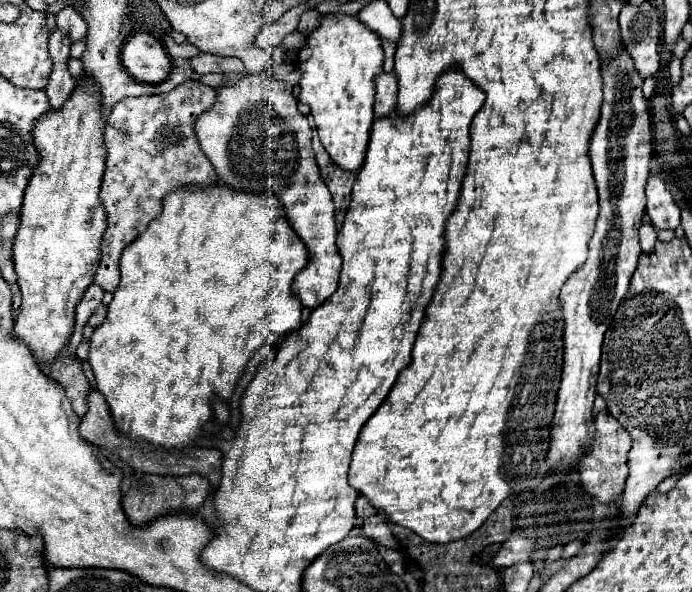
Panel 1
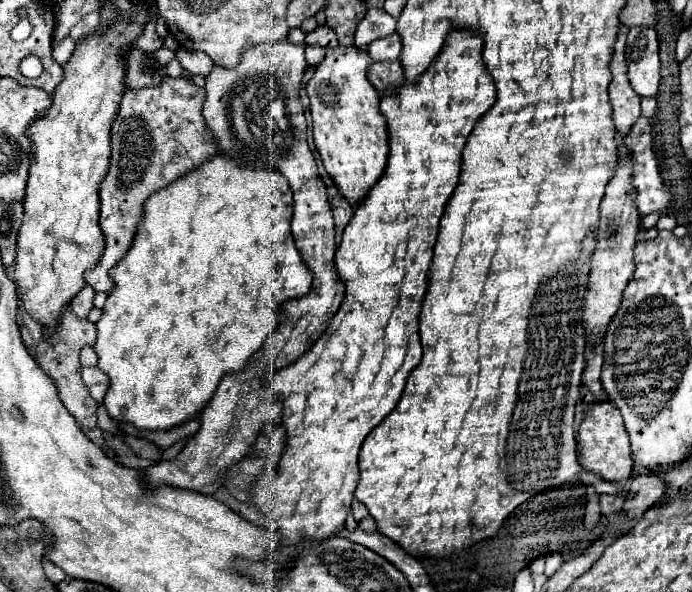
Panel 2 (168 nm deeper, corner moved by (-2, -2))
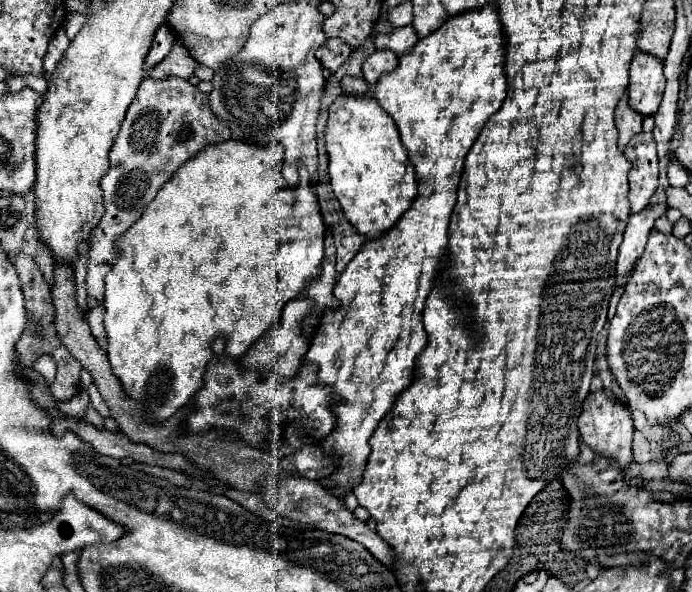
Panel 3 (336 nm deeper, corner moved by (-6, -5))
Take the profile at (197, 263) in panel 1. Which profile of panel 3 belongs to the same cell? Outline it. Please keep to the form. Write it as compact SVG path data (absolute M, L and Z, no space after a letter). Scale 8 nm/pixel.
M226 140L222 144L206 146L198 156L182 164L178 172L158 190L158 196L146 206L146 212L136 220L130 230L118 240L118 250L120 256L114 262L112 270L106 274L106 294L104 294L104 328L106 328L106 340L108 340L108 360L112 366L112 372L120 380L124 392L134 398L134 400L148 400L148 410L158 418L166 420L170 418L176 410L186 406L202 388L204 384L204 372L210 360L218 358L212 352L210 340L222 336L226 340L226 350L224 354L230 358L240 358L246 354L246 350L274 324L276 318L280 318L280 308L284 310L284 304L298 298L300 294L306 292L308 284L320 278L322 264L324 264L324 220L320 214L318 198L310 188L308 174L306 170L300 172L304 178L298 182L298 190L292 192L284 184L282 176L282 146L278 142L262 148L262 146L252 146L244 144L238 140Z

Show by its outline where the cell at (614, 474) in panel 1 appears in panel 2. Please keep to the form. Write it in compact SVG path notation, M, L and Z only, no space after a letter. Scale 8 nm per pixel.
M610 401L592 403L592 407L584 411L584 419L580 423L576 443L578 443L578 457L580 457L582 469L600 475L604 481L620 483L620 485L624 485L628 475L632 475L632 455L630 455L628 433L622 425L620 411Z

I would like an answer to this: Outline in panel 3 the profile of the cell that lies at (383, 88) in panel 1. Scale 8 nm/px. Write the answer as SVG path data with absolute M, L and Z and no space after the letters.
M384 50L384 52L374 52L372 56L368 56L368 60L364 62L364 66L362 66L362 72L364 72L364 80L370 84L370 86L374 86L384 74L390 74L390 72L394 72L396 68L398 68L398 56L396 54L392 54L392 52L388 52L388 50Z

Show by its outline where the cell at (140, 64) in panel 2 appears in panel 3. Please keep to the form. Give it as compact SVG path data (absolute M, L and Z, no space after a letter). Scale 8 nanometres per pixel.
M176 42L174 48L170 50L170 54L168 54L162 62L158 62L158 64L148 72L148 76L154 78L154 80L158 80L158 78L168 78L170 74L172 74L172 76L190 78L190 76L194 74L196 64L198 64L198 62L188 54L188 50L186 50L180 42Z

